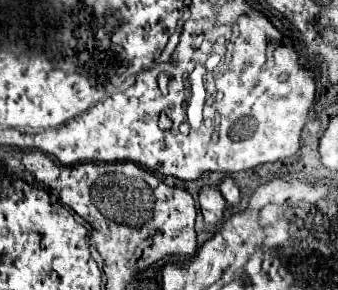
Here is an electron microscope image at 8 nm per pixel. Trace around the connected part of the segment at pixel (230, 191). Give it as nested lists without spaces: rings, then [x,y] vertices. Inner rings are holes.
[[[226,176],[226,178],[220,182],[220,192],[222,192],[222,196],[226,198],[228,204],[238,204],[238,202],[240,202],[240,192],[238,192],[238,186],[234,184],[232,178]]]

